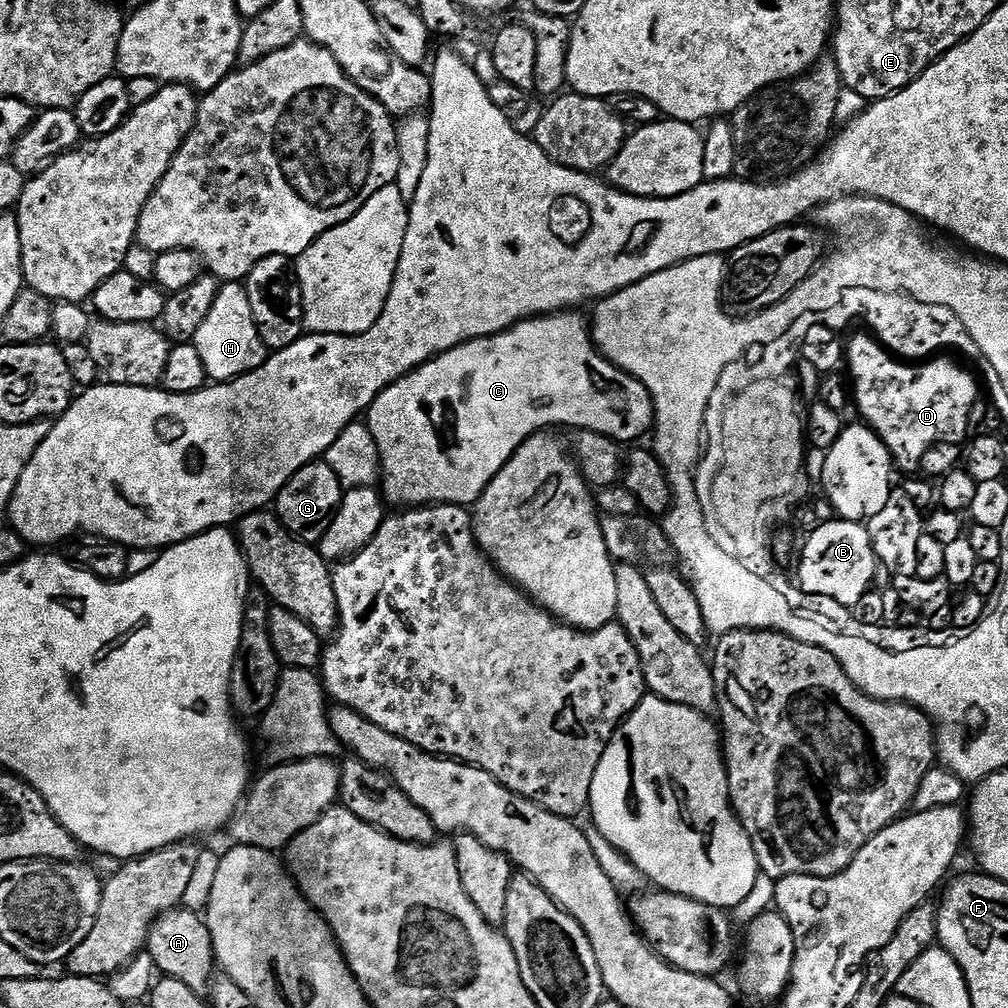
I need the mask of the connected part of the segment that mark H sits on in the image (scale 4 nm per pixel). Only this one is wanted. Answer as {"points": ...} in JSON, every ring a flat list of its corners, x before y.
{"points":[[224,282,220,285,220,293,214,298,214,304,210,306,210,312,196,331,194,343,198,350,198,358,202,358,202,366,206,366,206,374,209,381,227,382,236,380,239,376,250,374,258,370,268,361,270,349,262,342,258,334,258,326,254,322,254,314,250,310,250,298,248,289,240,282]]}

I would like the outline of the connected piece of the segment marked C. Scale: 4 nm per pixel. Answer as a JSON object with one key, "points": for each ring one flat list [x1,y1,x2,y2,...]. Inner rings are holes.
{"points":[[565,310,563,312,554,312,551,316,538,316,530,320,524,320,521,324,516,324,513,328,507,328,504,332,499,332,493,336,483,336,477,340,471,340,465,344,460,344,454,350,446,350,441,356,435,356,433,360,426,361,421,368,415,368,410,374,406,374,402,378,398,378,391,386,384,388,376,396,376,401,373,402,371,408,366,413,366,428,370,433,372,432,372,440,376,443,376,448,380,451,378,455,378,464,382,469,382,476,384,472,384,492,388,495,388,500,392,506,427,506,429,504,462,504,465,506,475,505,480,496,486,490,486,486,490,486,493,478,502,470,502,466,506,466,506,462,510,462,510,458,518,450,518,446,522,446,524,441,529,440,531,436,543,433,551,424,565,424,568,430,584,429,586,431,596,431,598,434,609,436,615,442,623,442,622,440,636,440,639,436,647,437,654,427,656,419,656,412,652,409,652,393,649,392,647,386,641,380,635,380,629,372,623,372,616,365,609,362,609,360,600,353,600,349,596,347,592,339,592,330,589,321,584,321,583,311,580,310]]}

